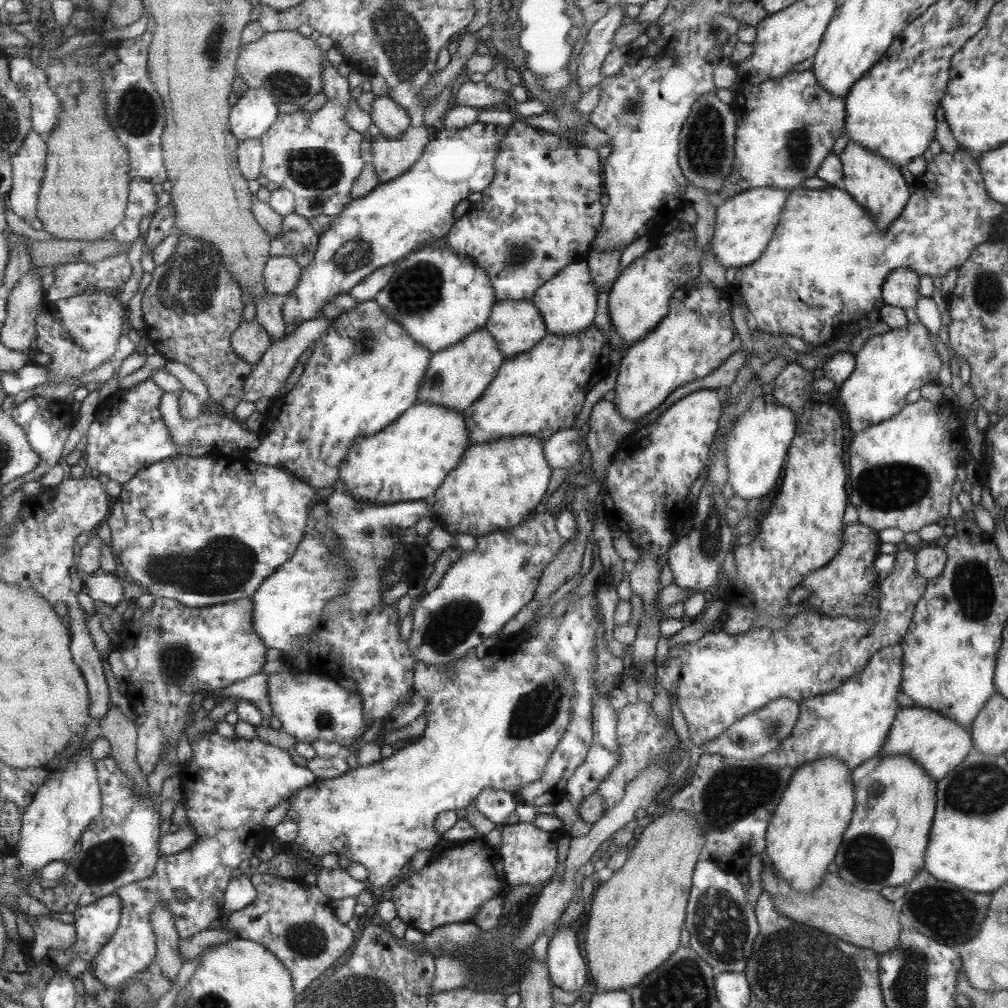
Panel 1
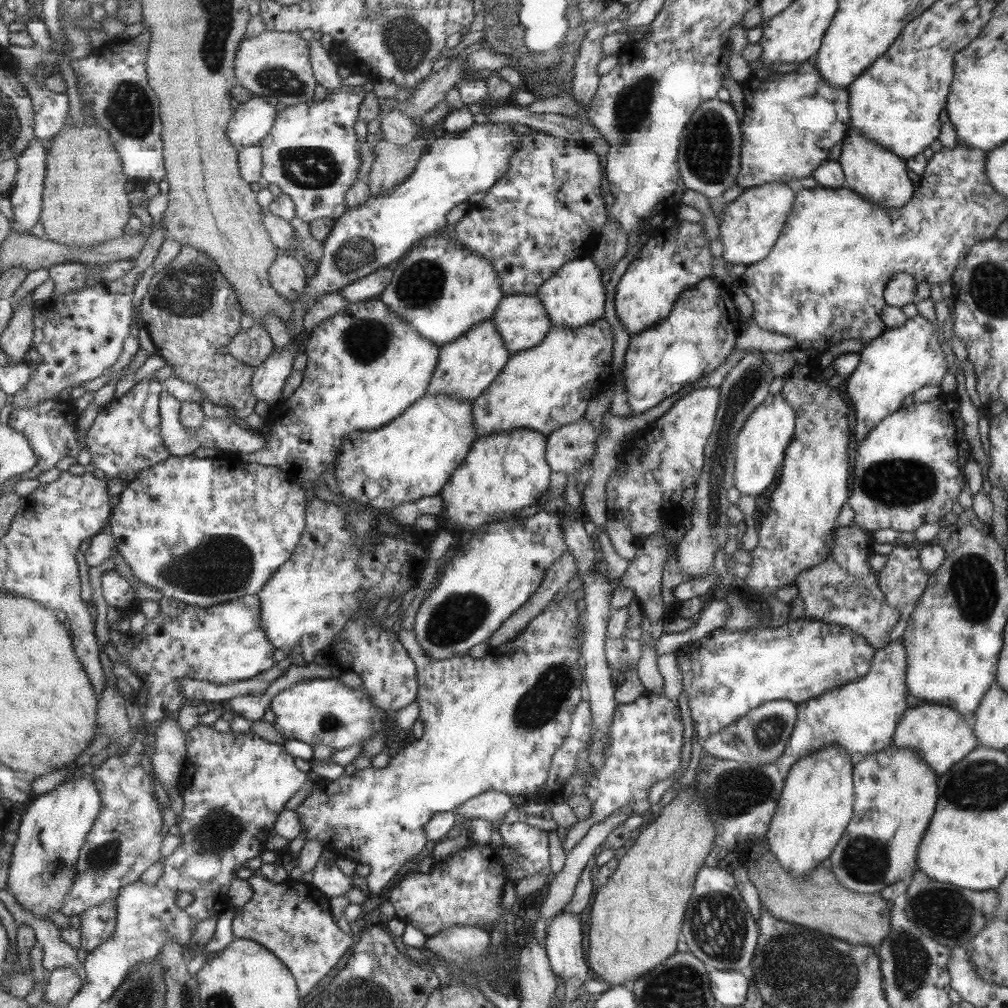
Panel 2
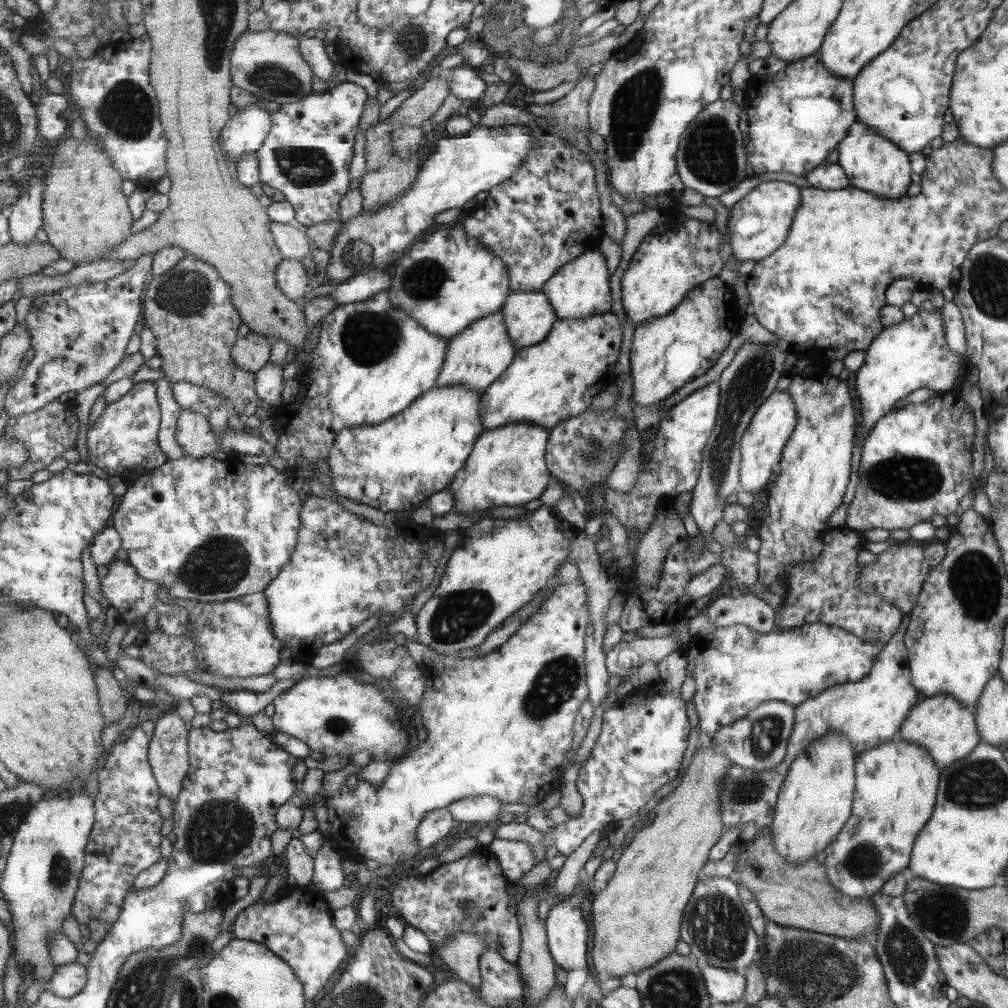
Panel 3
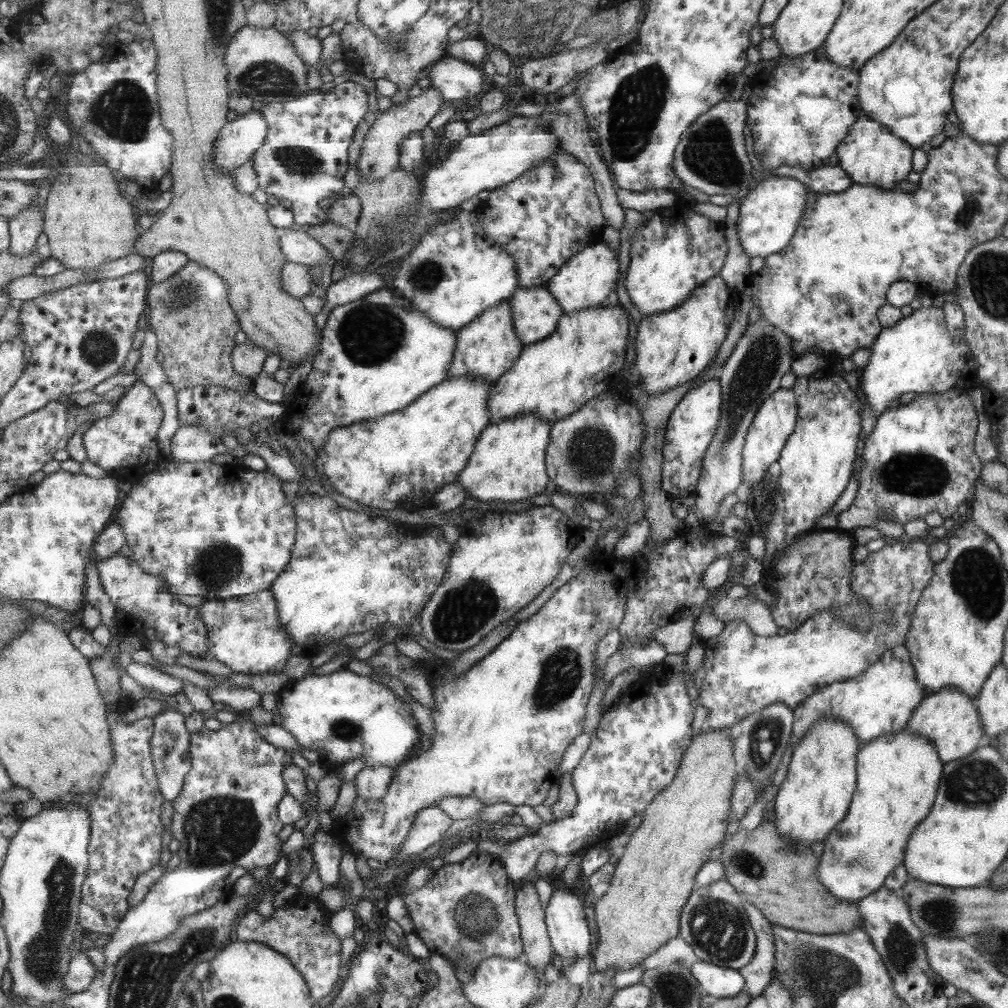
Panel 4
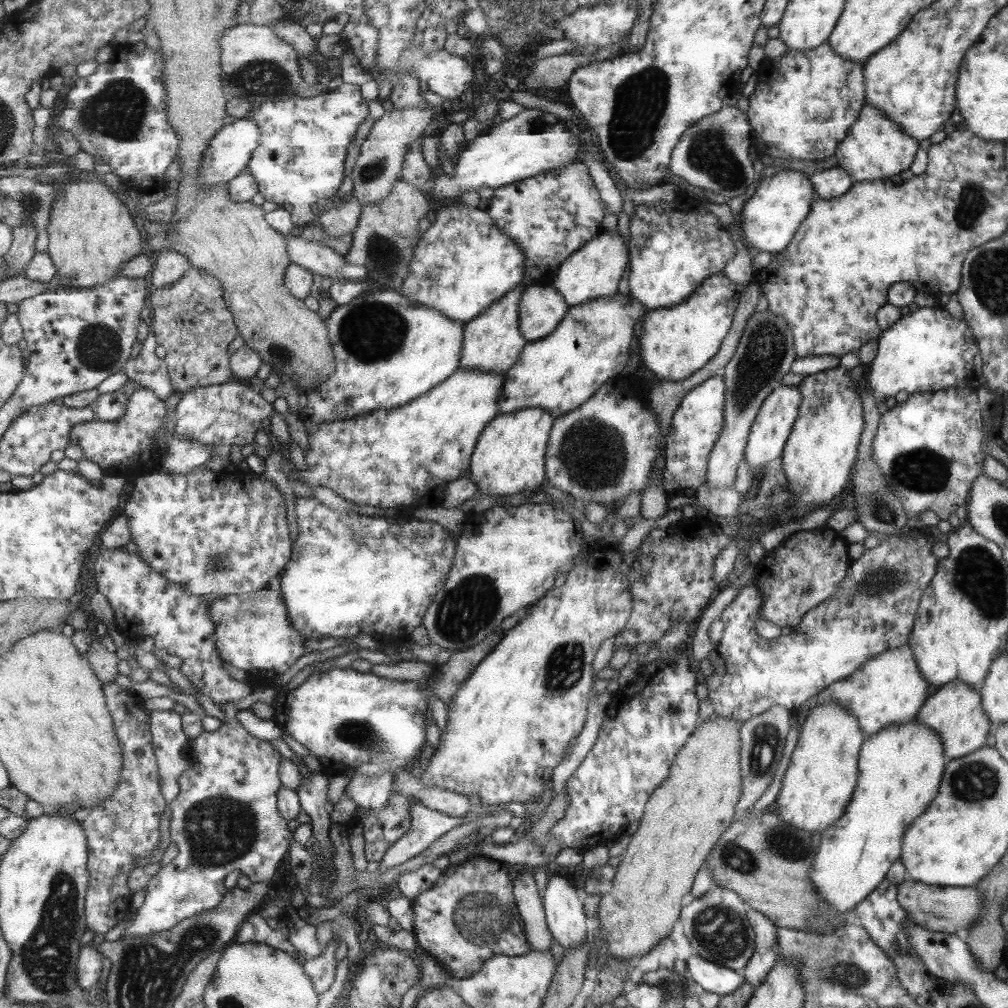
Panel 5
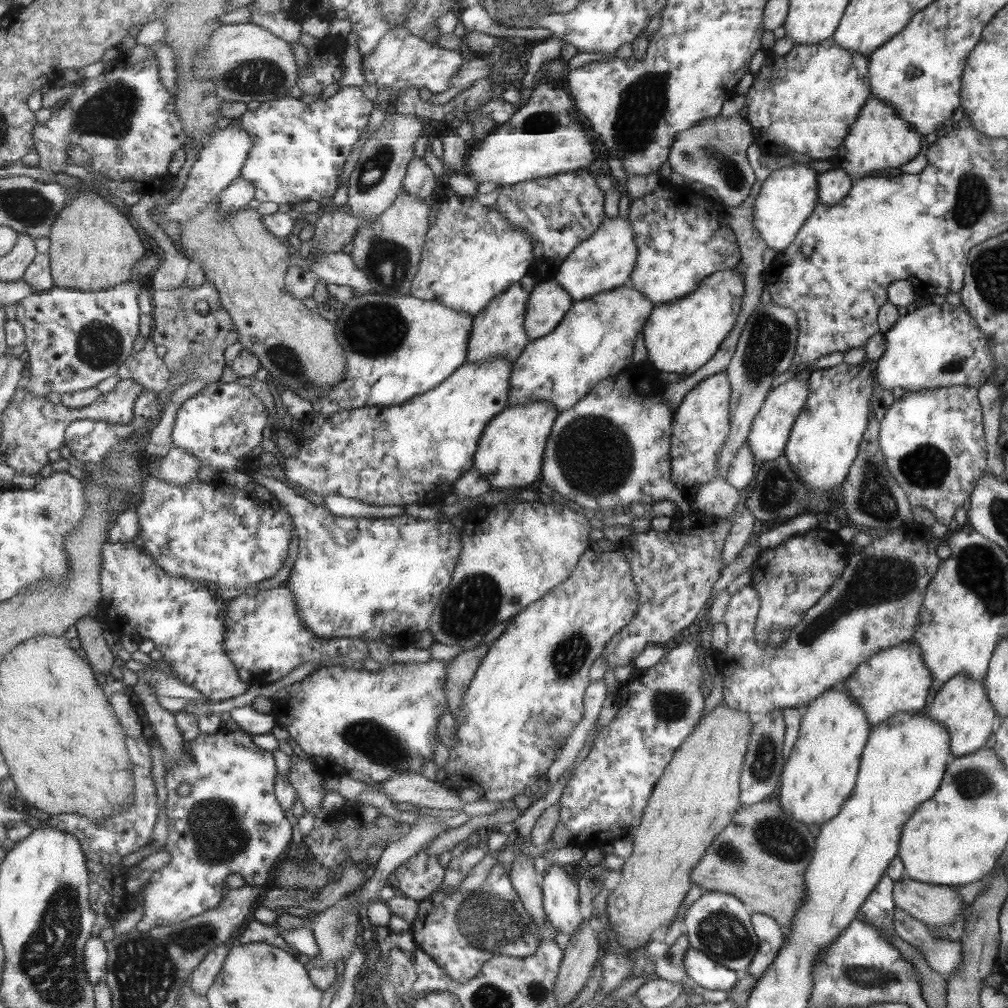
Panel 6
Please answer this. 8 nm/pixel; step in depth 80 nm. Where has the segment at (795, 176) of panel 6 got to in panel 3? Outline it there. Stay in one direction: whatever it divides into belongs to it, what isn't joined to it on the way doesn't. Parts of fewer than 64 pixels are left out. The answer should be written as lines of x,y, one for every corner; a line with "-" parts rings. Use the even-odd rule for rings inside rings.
784,181
757,184
729,208
727,232
730,234
731,256
740,262
747,259
757,262
774,254
785,242
799,205
798,186

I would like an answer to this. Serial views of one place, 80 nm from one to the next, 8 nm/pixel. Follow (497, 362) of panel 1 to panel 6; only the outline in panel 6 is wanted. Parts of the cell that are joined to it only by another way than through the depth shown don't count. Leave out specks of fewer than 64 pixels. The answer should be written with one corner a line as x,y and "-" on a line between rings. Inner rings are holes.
526,274
525,278
517,283
510,284
501,295
491,299
472,319
472,330
468,338
467,363
478,363
479,361
491,360
493,357
505,357
513,362
526,344
530,342
524,328
524,317
526,314
526,303
537,285
535,276

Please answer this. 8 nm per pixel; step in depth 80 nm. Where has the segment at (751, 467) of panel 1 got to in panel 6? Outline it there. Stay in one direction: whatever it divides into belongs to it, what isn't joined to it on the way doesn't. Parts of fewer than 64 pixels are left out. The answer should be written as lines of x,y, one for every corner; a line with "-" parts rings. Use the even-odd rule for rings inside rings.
792,377
772,389
766,396
761,410
754,416
754,420
750,426
750,434
746,438
751,449
751,454
753,454
753,460
757,464
773,461
775,458
783,455
787,439
790,436
791,427
797,416
803,411
808,395
807,380

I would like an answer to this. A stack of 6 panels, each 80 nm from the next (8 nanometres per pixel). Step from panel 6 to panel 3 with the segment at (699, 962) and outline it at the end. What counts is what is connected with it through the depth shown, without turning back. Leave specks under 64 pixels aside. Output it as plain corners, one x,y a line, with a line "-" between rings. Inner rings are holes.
705,966
699,970
705,992
712,1002
731,1004
743,999
746,981
743,975
723,968

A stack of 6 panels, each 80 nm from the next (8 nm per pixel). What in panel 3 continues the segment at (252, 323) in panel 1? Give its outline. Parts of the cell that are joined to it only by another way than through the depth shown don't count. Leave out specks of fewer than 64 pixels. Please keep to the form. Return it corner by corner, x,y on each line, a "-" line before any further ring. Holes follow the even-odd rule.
251,332
240,337
232,355
239,368
257,373
270,362
272,346
273,340

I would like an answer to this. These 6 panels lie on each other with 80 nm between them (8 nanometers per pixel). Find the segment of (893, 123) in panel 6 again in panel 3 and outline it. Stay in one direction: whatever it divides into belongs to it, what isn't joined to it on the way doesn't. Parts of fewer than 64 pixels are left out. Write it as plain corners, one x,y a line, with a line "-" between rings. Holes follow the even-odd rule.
858,121
853,123
846,133
846,138
838,143
836,149
837,164
842,168
851,187
872,192
874,195
886,199
895,200
906,195
909,172
912,172
909,170
908,154
886,137
875,133
870,125
864,125

